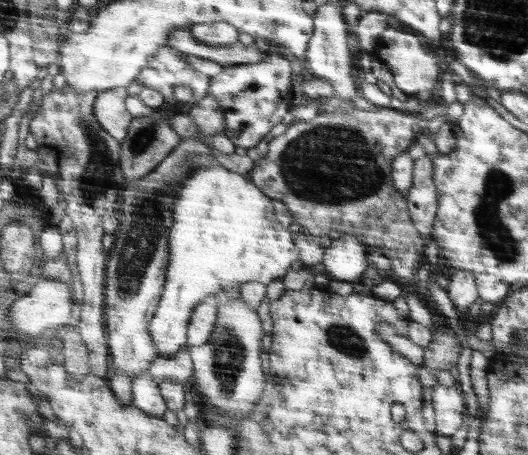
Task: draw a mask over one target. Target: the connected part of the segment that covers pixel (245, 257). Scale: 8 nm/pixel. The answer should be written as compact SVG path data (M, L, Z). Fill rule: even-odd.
M220 165L215 168L209 167L198 170L192 177L189 177L189 179L185 181L175 201L173 220L174 223L171 229L169 229L169 238L167 239L167 242L169 242L169 267L167 267L165 288L163 295L161 295L159 305L150 321L151 339L153 339L153 345L155 345L155 349L157 349L158 357L169 357L169 355L175 355L177 351L188 348L191 314L194 313L195 308L198 307L207 296L221 295L229 291L235 284L242 285L243 283L251 281L259 281L260 283L265 283L265 286L267 286L269 283L273 283L275 279L283 279L293 261L299 259L299 250L298 246L294 243L293 233L288 227L283 227L282 224L279 224L270 196L263 193L263 191L251 181L247 181L245 177L233 173L233 171L228 171Z

